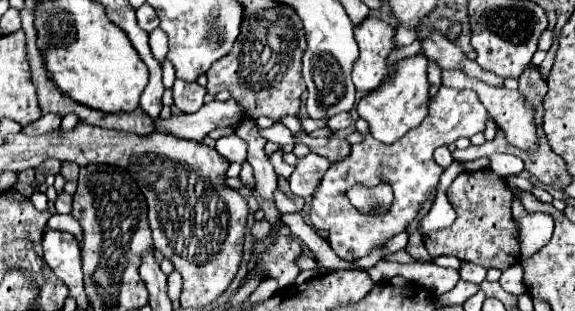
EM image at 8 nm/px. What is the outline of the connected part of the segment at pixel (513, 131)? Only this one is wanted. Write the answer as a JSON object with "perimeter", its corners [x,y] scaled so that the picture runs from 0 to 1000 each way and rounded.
{"perimeter":[[[774,222],[770,241],[770,273],[774,280],[791,280],[791,286],[823,286],[833,312],[833,325],[843,338],[843,350],[864,383],[864,402],[882,428],[882,447],[889,466],[903,479],[934,479],[934,434],[930,434],[930,395],[927,395],[927,350],[913,331],[913,312],[903,293],[885,293],[878,280],[857,280],[847,273],[833,254],[816,248],[812,235],[798,222]]]}

